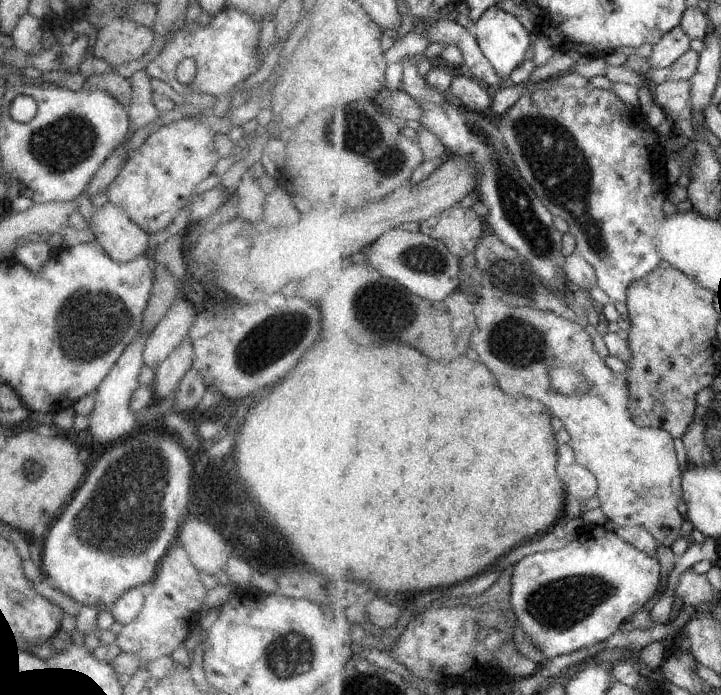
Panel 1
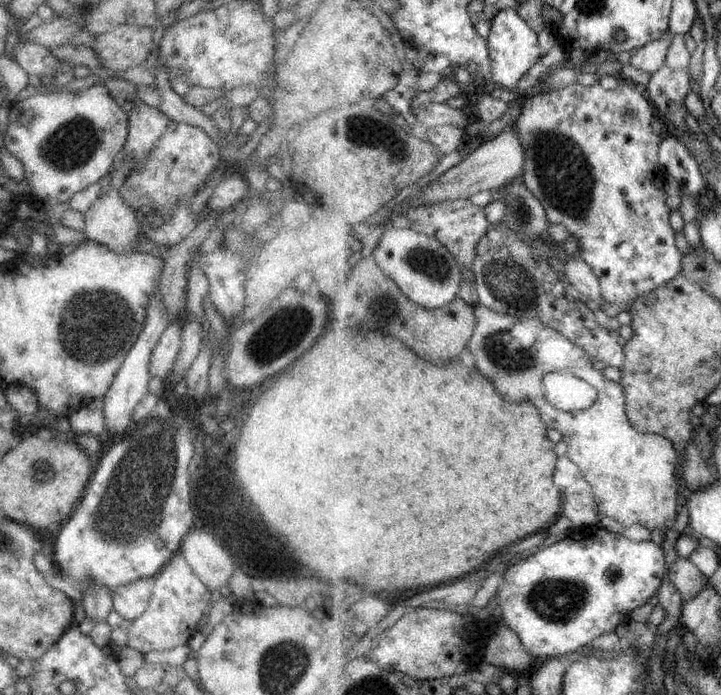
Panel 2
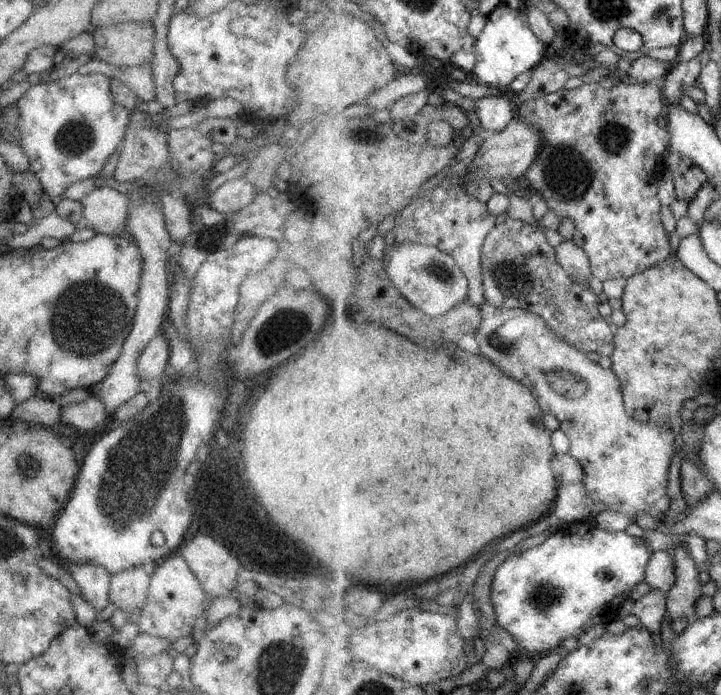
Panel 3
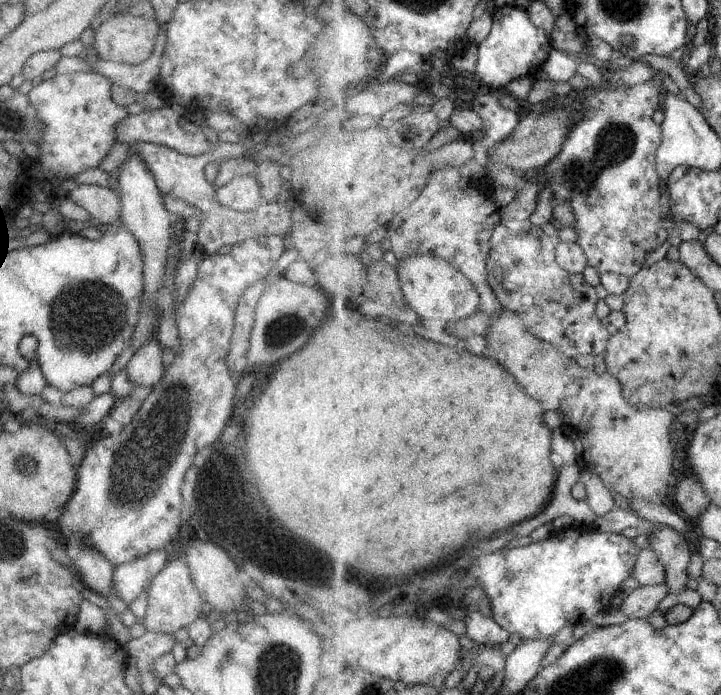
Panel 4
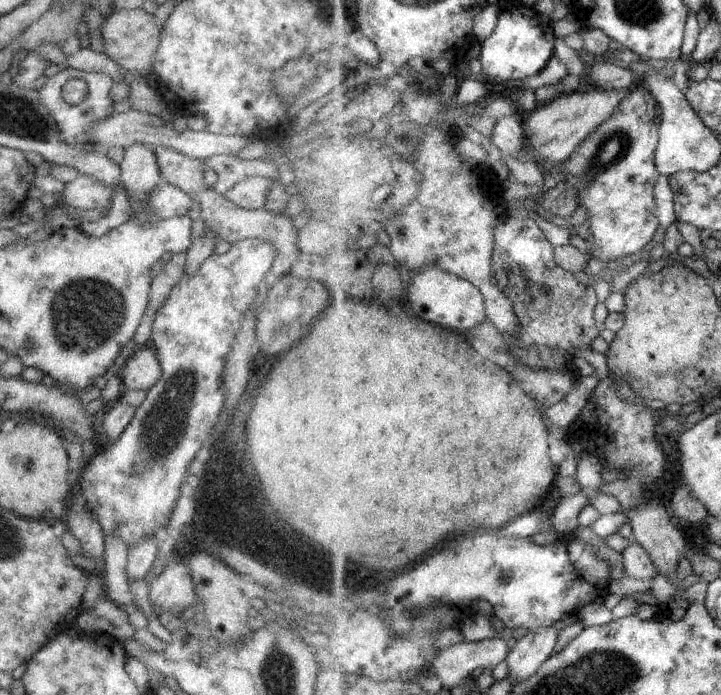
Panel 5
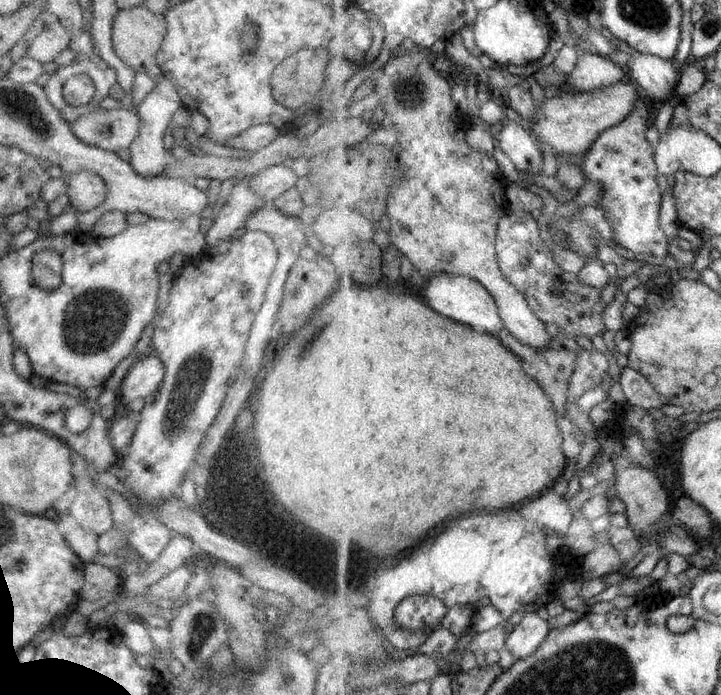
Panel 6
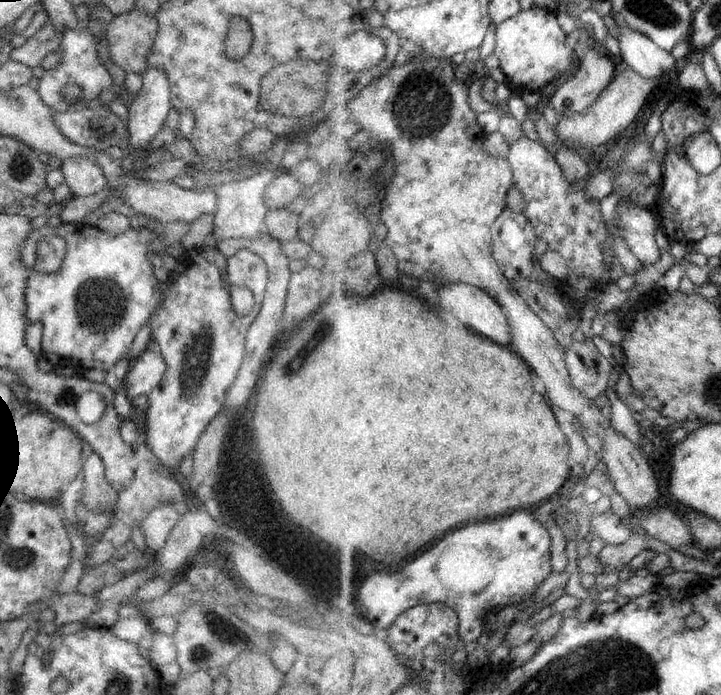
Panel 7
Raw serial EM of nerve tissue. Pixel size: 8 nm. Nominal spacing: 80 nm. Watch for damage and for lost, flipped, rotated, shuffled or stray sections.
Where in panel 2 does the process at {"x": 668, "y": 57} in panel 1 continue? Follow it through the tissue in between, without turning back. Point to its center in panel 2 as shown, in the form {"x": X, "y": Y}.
{"x": 651, "y": 57}

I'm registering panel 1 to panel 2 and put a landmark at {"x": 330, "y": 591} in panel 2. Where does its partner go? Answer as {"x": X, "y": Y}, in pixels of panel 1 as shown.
{"x": 333, "y": 587}

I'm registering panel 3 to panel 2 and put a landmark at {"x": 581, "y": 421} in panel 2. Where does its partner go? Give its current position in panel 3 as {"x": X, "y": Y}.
{"x": 581, "y": 412}

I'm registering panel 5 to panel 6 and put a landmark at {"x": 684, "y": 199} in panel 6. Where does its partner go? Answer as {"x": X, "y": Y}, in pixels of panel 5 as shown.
{"x": 679, "y": 194}

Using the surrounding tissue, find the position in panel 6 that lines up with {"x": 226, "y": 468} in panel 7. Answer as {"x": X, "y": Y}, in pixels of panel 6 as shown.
{"x": 226, "y": 467}

